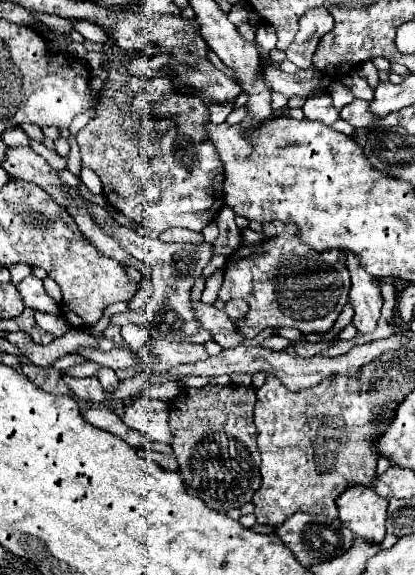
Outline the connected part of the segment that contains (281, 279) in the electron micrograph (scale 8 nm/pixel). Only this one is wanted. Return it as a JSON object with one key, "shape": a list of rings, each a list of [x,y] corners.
{"shape":[[[292,225],[284,229],[282,235],[264,239],[258,245],[242,245],[226,261],[224,281],[218,292],[220,300],[228,302],[233,299],[244,299],[252,311],[252,331],[262,331],[264,327],[296,327],[302,333],[326,333],[332,329],[336,317],[348,301],[350,293],[350,271],[346,269],[346,255],[336,249],[314,251],[302,245],[296,237]]]}

